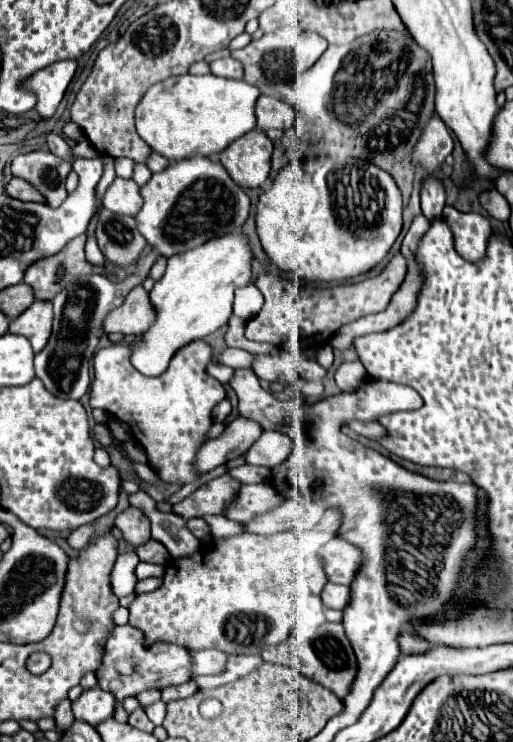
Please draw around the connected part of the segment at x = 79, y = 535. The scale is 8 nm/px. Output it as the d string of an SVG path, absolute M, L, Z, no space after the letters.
M87 524L87 526L81 526L77 530L73 530L69 536L67 536L67 544L75 550L81 550L89 544L91 540L91 534L93 534L93 524Z

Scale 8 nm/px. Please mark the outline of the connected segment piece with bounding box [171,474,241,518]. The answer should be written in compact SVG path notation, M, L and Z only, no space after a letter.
M223 474L205 484L203 488L199 488L197 492L193 492L191 496L187 496L183 502L175 504L171 510L183 518L221 514L229 506L229 502L233 502L239 486L241 484L235 478Z

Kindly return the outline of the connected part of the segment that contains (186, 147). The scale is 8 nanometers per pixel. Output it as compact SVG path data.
M215 74L173 76L145 92L135 108L135 126L151 150L169 160L183 160L195 154L211 156L257 126L255 102L259 94L257 86L245 80L229 80Z

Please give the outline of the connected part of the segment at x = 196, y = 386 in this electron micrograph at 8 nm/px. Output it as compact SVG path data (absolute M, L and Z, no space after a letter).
M195 340L187 344L183 350L179 350L167 368L165 374L157 378L147 378L139 374L131 362L131 344L111 344L109 348L103 348L95 354L95 380L91 382L91 408L101 408L103 412L115 416L117 420L129 424L133 438L143 446L149 466L159 474L161 480L165 482L179 482L179 484L189 484L197 480L199 476L193 472L195 470L195 454L203 444L205 434L209 432L213 420L211 420L211 410L217 402L225 398L225 388L221 382L217 382L211 374L207 374L207 364L211 362L211 348L203 340Z

